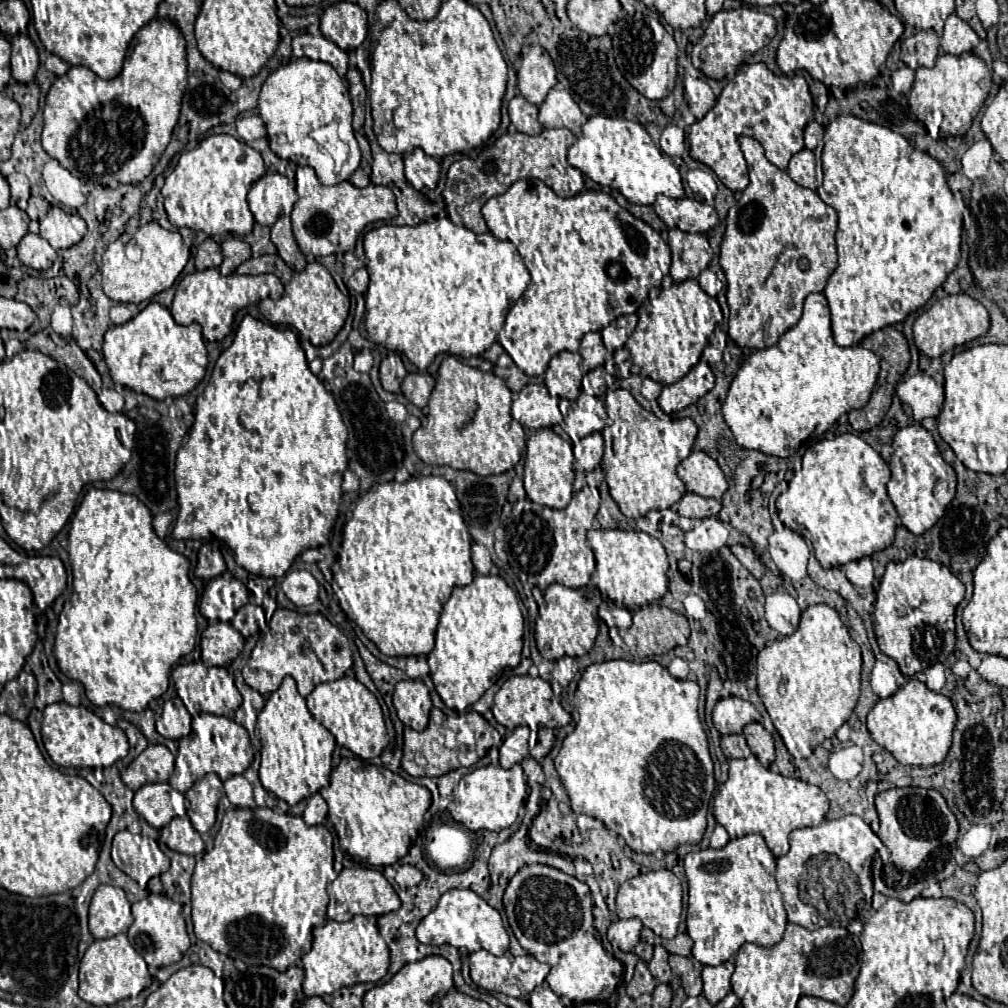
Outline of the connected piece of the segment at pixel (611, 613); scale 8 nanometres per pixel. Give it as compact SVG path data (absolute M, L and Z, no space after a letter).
M603 601L598 608L598 617L608 628L615 627L619 631L628 629L632 625L632 614L625 607L619 607L611 601Z

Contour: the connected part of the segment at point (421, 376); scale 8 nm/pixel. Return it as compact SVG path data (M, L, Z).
M411 372L411 374L405 376L405 380L401 384L401 390L403 390L403 396L411 404L423 408L429 400L429 394L431 394L433 386L435 386L435 380L427 372Z

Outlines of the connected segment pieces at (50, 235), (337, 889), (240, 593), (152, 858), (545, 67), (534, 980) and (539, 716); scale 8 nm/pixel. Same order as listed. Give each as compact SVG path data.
M51 206L47 216L39 220L41 224L41 236L55 248L71 248L73 244L77 244L85 232L85 220L79 214L67 214L65 210Z
M363 866L343 868L339 872L339 876L329 884L329 888L331 888L333 896L329 898L327 916L335 922L351 920L357 914L361 914L361 916L381 916L381 914L393 912L401 906L401 900L397 898L393 886L375 868L363 868Z
M221 574L213 578L203 590L198 609L205 618L213 622L231 622L235 612L247 604L249 590L233 576Z
M141 820L141 833L135 835L129 830L121 830L115 834L111 846L115 866L139 886L147 886L151 878L160 876L170 868L170 860L159 848L157 838L149 837L144 832L145 828L158 832Z
M529 46L521 54L517 86L531 104L541 104L547 92L557 84L555 66L543 46Z
M479 950L479 952L473 952L469 956L469 966L471 966L471 980L479 988L489 990L489 992L501 992L501 994L507 994L507 996L513 996L513 998L521 998L525 992L531 994L533 988L543 984L545 976L549 974L549 964L543 964L529 954L515 958L511 954L493 956L487 950Z
M511 676L495 694L495 704L491 710L495 714L495 720L505 728L517 728L519 724L527 724L531 730L539 730L543 726L561 728L571 722L571 714L563 710L563 706L551 692L551 686L545 680L531 676Z

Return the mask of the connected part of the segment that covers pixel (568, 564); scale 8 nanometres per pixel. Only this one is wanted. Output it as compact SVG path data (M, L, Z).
M589 486L573 494L573 500L563 510L543 508L529 498L517 500L507 524L509 566L517 578L521 582L529 582L529 586L537 586L539 590L545 590L553 582L569 588L585 586L595 570L595 556L585 540L585 534L593 524L600 503L599 491Z

